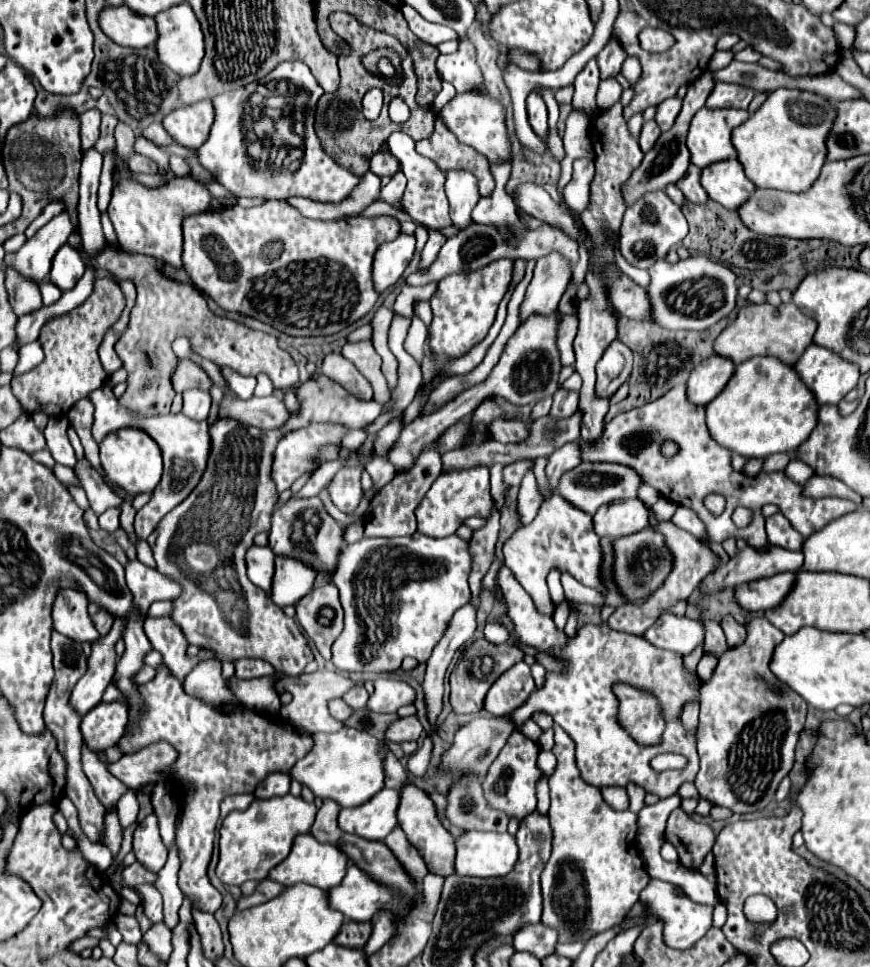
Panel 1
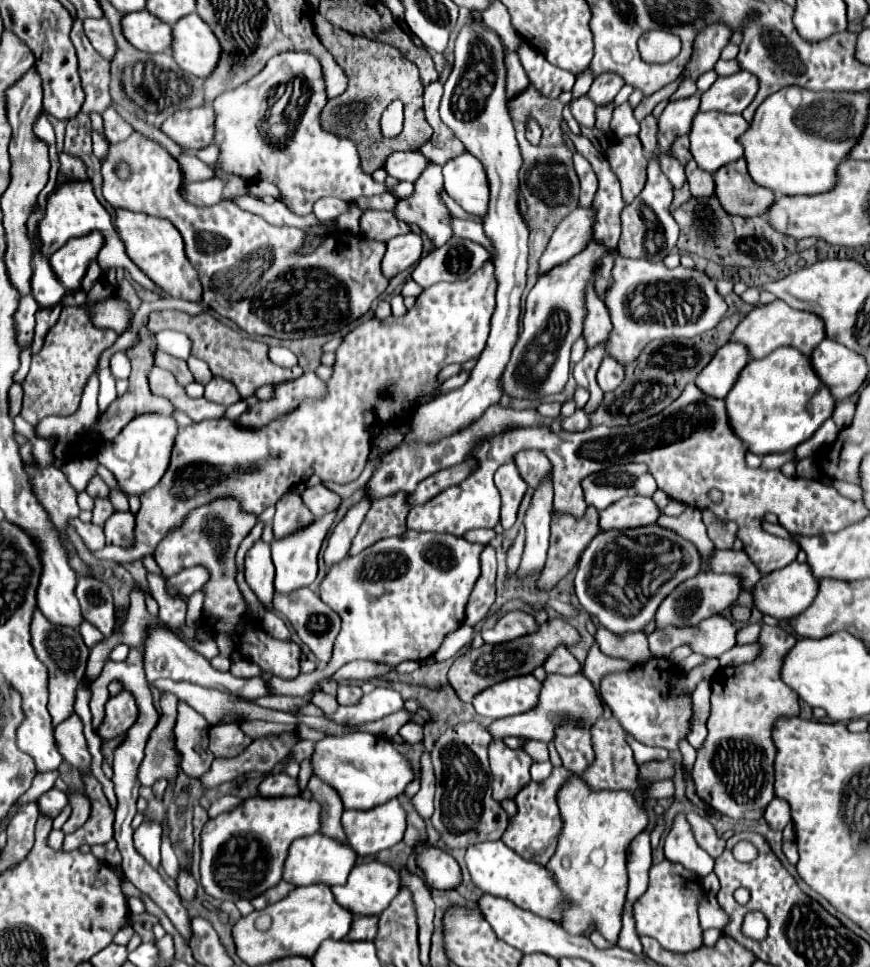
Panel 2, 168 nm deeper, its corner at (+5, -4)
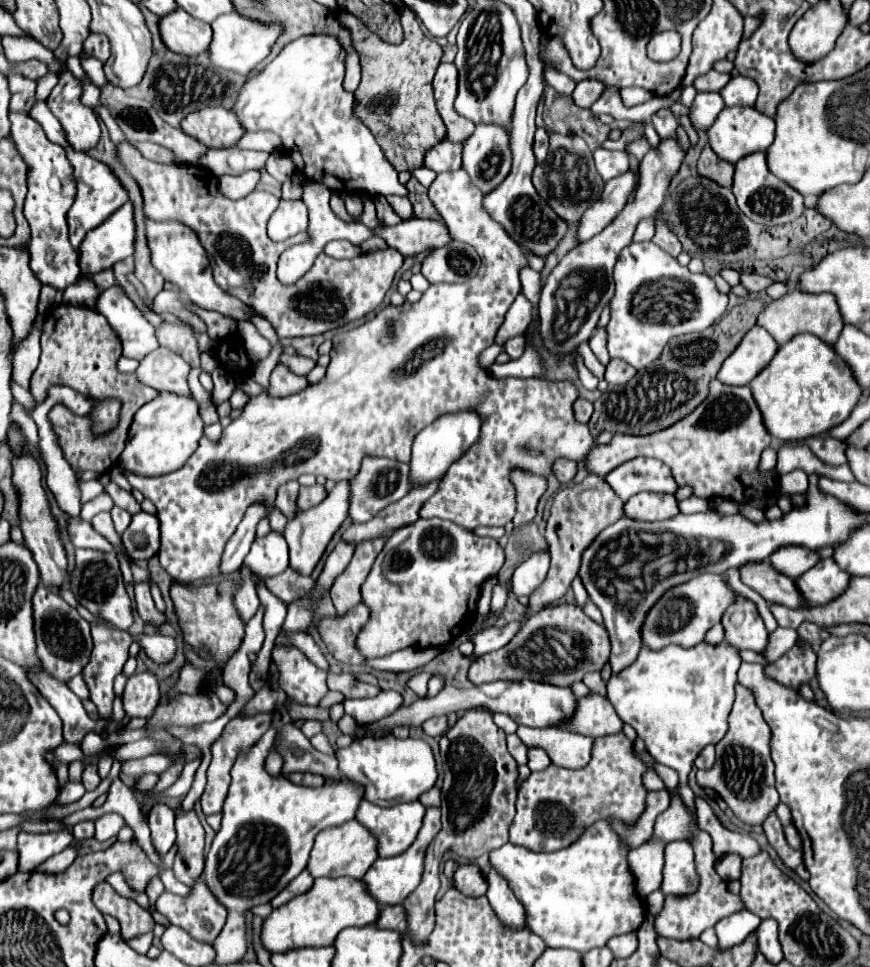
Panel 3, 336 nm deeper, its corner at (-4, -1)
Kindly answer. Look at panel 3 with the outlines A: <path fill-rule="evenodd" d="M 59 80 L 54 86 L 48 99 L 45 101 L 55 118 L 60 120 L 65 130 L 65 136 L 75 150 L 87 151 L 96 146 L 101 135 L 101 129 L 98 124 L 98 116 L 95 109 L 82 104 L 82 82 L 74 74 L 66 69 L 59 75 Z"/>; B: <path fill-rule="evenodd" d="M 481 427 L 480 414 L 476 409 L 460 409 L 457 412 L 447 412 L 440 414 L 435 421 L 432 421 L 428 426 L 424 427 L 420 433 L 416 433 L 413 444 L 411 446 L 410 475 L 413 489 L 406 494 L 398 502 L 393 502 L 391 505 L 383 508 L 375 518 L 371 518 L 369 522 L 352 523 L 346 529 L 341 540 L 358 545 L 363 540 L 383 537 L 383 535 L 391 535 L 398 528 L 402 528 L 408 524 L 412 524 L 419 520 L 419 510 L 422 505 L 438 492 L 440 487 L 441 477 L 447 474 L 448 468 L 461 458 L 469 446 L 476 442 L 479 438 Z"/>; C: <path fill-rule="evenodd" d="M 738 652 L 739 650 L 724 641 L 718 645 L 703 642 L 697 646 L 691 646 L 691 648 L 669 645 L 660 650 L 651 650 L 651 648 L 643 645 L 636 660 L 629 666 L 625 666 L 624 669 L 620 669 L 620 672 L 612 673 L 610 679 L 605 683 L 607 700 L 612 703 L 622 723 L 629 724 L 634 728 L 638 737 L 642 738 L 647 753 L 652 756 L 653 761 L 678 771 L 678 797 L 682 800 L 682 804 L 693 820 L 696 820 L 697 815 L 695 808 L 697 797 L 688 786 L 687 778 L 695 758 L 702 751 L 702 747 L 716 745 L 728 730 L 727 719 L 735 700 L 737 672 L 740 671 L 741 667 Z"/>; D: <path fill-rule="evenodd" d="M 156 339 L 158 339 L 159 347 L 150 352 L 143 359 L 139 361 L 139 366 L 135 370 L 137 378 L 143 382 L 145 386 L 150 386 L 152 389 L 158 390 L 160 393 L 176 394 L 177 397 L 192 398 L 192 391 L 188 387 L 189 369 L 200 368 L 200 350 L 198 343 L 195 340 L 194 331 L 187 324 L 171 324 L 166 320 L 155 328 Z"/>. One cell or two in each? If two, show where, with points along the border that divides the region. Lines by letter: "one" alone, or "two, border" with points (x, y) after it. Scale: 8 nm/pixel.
A: one
B: two, border (440, 479), (434, 478), (413, 487)
C: one
D: two, border (159, 347), (165, 346), (174, 351), (190, 368)

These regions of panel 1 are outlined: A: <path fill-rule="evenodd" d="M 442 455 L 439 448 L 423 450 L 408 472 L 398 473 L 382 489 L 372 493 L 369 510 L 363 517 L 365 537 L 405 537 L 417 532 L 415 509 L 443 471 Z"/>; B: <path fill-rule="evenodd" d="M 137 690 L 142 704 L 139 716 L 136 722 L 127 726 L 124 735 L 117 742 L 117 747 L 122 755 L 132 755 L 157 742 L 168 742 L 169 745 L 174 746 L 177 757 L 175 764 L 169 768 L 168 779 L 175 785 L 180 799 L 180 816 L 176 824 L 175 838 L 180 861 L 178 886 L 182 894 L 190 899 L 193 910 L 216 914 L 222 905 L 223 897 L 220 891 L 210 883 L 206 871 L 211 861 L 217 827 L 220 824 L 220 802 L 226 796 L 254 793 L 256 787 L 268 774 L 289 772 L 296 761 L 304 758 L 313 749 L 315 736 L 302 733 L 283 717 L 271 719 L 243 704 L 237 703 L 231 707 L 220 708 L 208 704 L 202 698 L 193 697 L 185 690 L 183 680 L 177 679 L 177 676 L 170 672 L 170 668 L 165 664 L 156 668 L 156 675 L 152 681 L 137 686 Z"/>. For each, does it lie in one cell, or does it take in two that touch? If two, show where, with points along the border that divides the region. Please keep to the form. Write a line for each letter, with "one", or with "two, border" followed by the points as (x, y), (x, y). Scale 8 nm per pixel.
A: one
B: one

